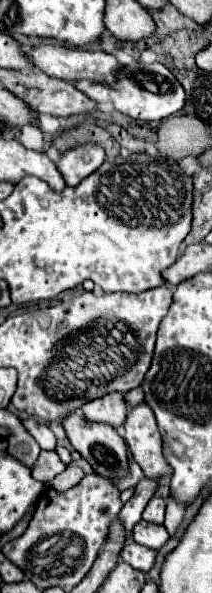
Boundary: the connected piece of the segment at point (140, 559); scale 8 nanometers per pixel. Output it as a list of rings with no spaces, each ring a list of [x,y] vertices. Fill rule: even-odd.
[[[128,542],[122,550],[122,560],[128,562],[132,568],[136,570],[142,570],[142,572],[148,572],[152,566],[154,566],[154,560],[156,560],[156,552],[146,548],[146,546],[140,546],[136,542]]]

